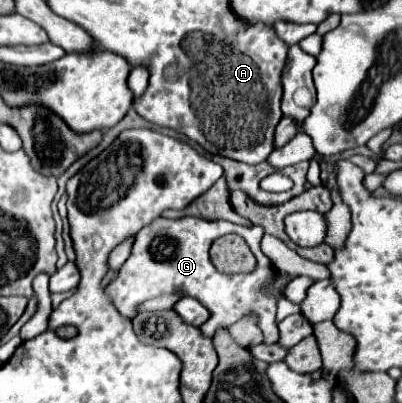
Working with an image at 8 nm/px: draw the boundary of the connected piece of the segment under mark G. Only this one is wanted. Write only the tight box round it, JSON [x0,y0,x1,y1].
[106,217,292,345]

